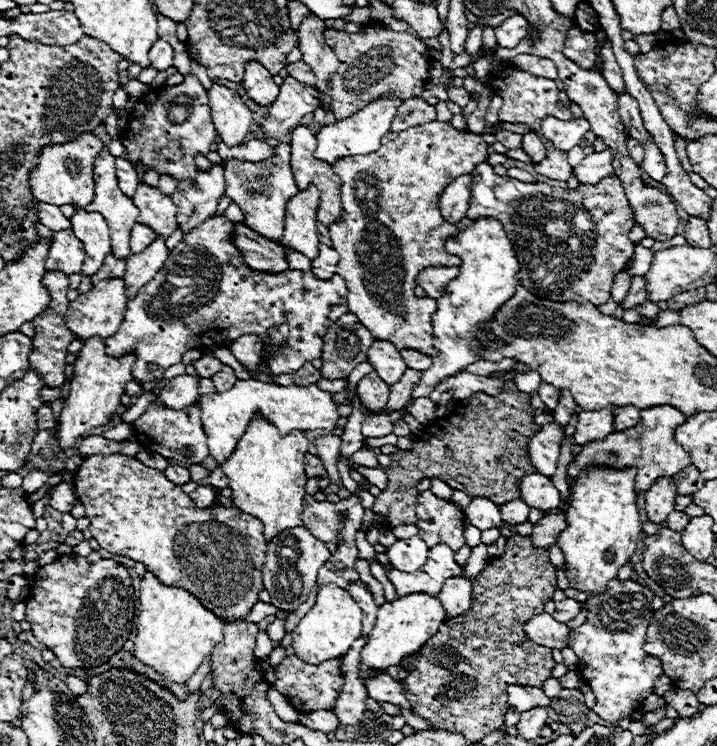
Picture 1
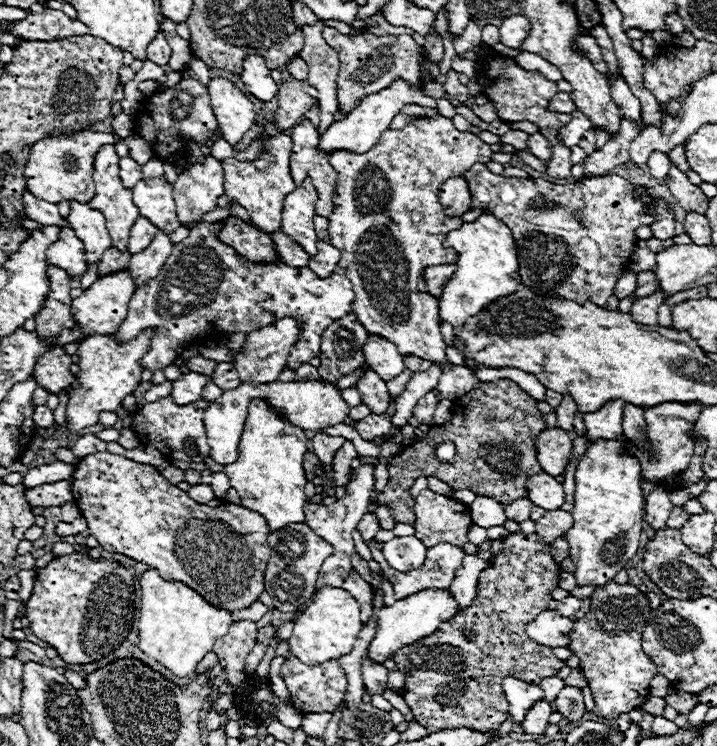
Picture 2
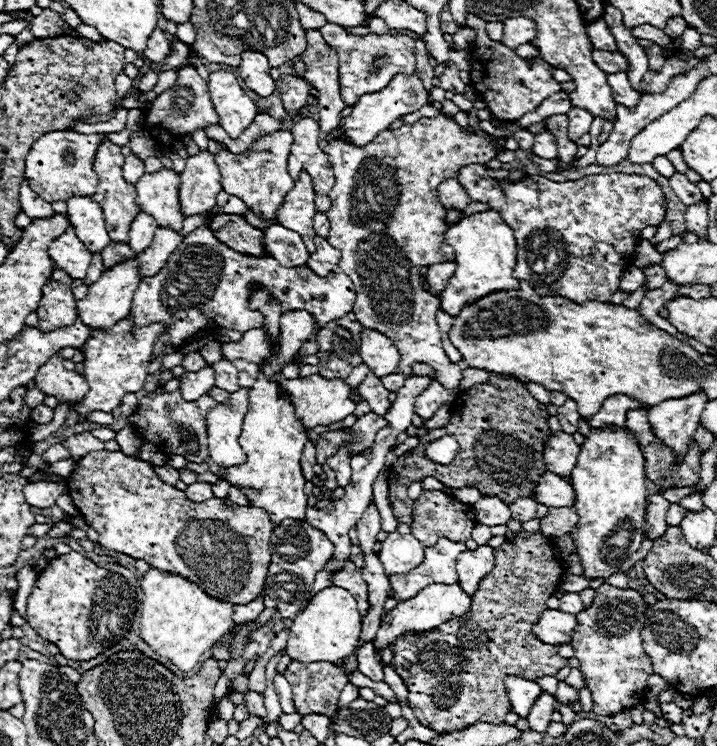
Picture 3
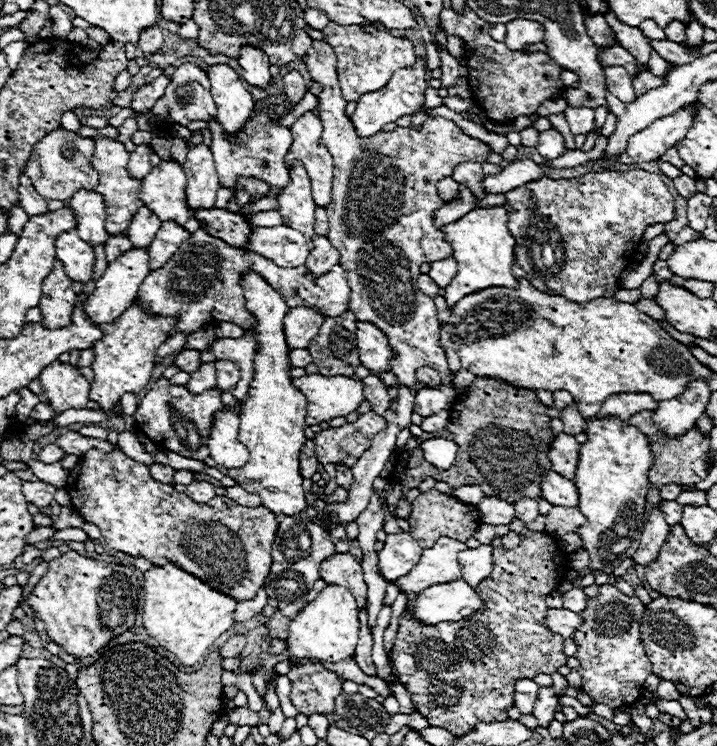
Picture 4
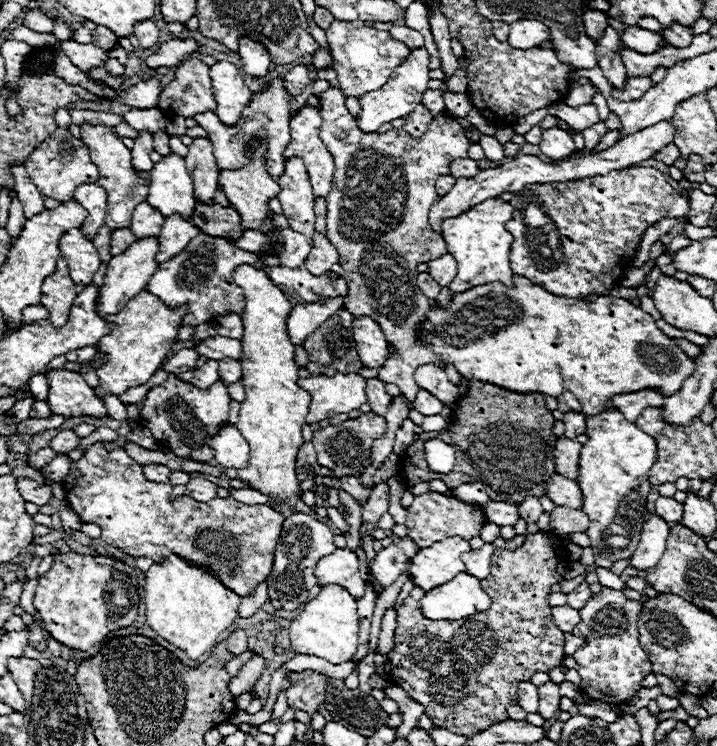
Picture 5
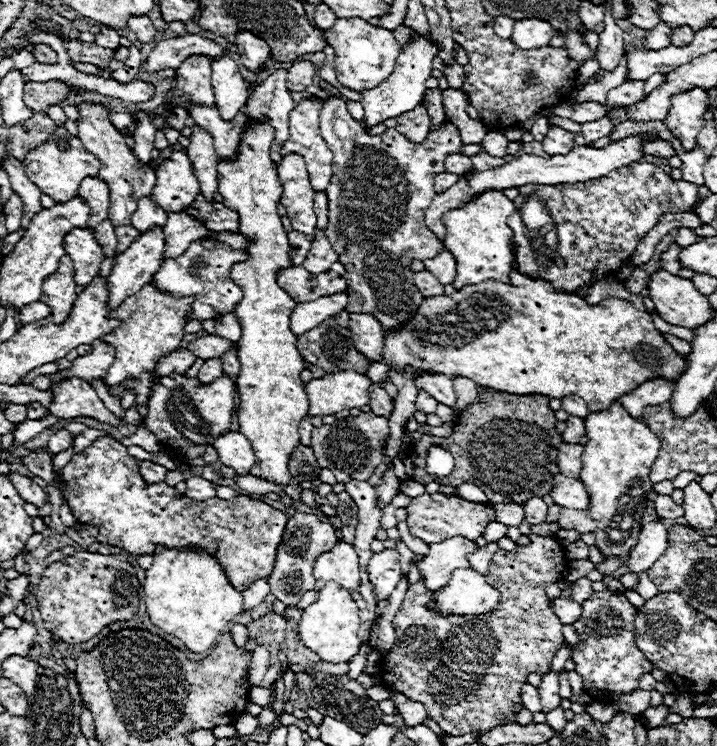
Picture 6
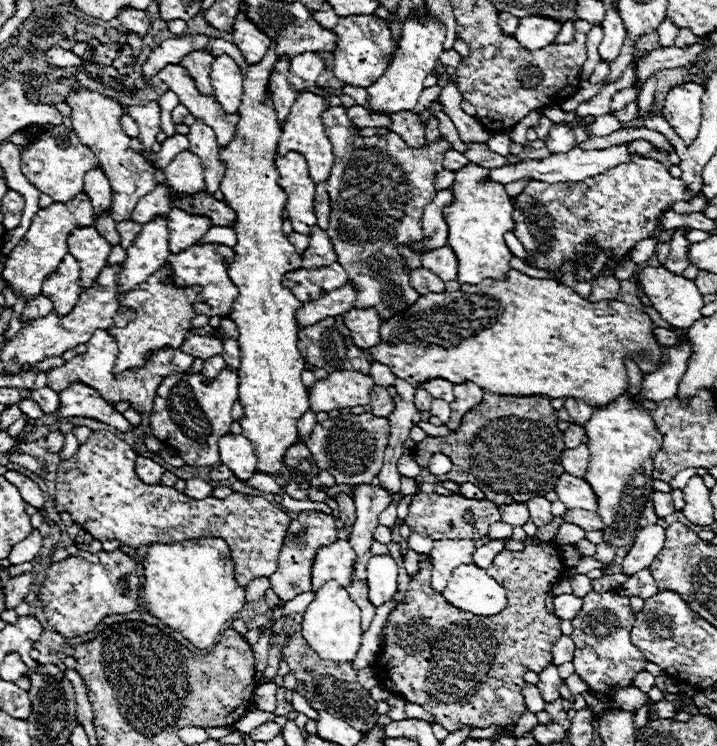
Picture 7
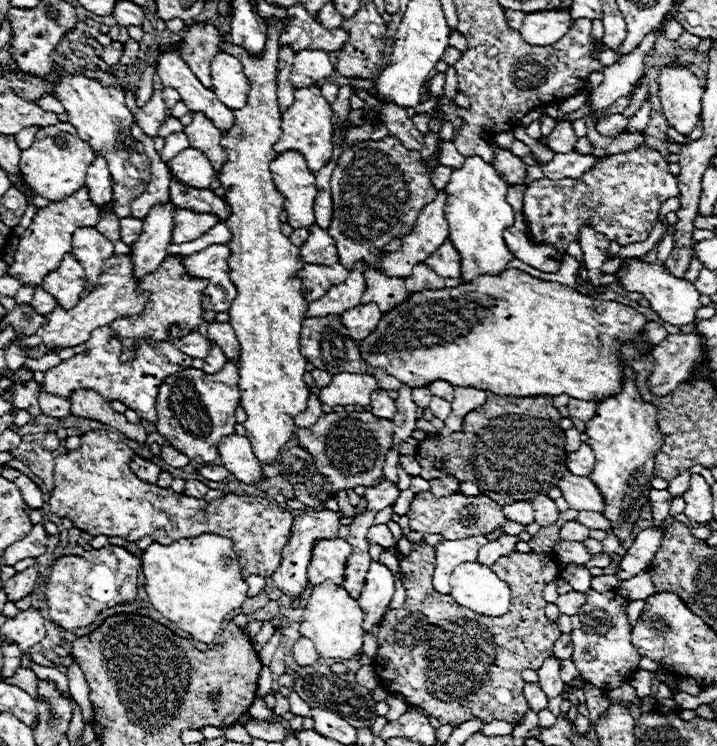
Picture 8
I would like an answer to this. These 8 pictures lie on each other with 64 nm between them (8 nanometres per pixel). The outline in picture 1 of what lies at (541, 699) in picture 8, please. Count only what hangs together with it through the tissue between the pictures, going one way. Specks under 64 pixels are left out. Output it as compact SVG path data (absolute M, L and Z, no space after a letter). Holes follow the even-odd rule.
M508 686L508 712L506 712L506 726L514 726L520 720L524 710L544 708L550 706L550 698L542 692L542 688L526 688L526 686Z

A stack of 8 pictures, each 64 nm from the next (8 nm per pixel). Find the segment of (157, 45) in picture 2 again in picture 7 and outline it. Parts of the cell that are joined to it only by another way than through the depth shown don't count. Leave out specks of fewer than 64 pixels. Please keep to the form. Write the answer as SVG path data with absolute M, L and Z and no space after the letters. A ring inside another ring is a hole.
M122 10L118 20L120 20L120 24L122 24L124 28L140 34L142 38L144 38L144 36L148 34L148 30L150 30L150 22L148 22L146 14L140 12L140 10Z

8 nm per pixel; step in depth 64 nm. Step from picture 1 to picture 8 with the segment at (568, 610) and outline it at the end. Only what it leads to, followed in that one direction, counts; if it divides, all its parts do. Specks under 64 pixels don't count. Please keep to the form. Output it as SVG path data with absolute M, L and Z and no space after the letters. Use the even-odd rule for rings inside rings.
M566 564L560 568L560 576L576 590L576 592L586 592L590 588L590 570L586 570L582 564Z

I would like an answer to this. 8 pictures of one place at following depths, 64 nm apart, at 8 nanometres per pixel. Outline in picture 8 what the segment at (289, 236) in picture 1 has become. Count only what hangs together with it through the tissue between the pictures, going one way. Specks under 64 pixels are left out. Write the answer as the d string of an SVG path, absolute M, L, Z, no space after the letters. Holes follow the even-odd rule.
M294 150L278 154L278 158L272 162L272 174L276 178L276 188L286 198L284 210L288 216L288 224L294 230L310 228L316 222L312 206L318 188L304 156Z

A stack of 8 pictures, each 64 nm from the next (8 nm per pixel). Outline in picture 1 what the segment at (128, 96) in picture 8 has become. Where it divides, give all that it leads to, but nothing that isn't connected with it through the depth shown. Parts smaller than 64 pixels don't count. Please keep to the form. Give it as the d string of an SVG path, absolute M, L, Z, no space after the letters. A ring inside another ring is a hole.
M116 158L116 178L118 178L118 186L120 190L132 198L134 192L136 192L136 186L138 186L138 172L136 168L124 160L124 158Z

